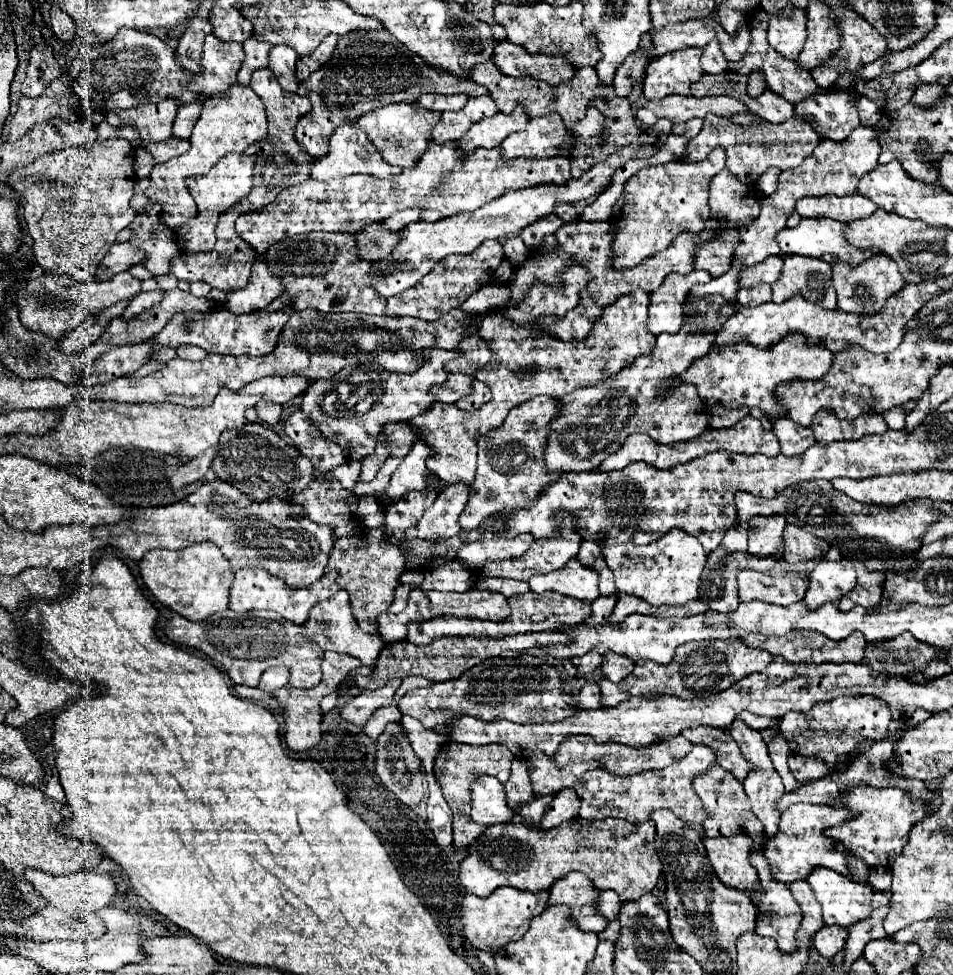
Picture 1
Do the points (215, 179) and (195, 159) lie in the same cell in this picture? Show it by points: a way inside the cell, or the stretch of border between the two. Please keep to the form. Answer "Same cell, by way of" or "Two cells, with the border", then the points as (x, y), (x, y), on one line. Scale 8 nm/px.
Two cells, with the border (190, 193), (185, 179), (190, 176), (207, 174), (211, 167), (216, 165), (216, 162), (219, 162), (219, 159), (228, 153)

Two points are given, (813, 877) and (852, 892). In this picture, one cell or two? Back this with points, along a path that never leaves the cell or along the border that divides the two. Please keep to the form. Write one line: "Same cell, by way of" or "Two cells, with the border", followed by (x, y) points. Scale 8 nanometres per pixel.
Same cell, by way of (829, 888)

